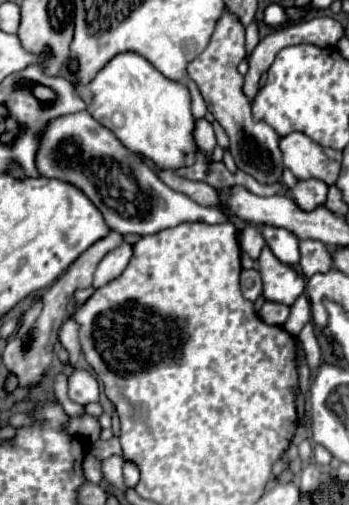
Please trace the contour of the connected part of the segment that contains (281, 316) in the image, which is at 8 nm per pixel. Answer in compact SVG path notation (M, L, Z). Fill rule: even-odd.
M265 301L261 311L259 311L261 319L267 321L269 325L283 325L289 317L289 307L283 303L275 303L275 301Z

